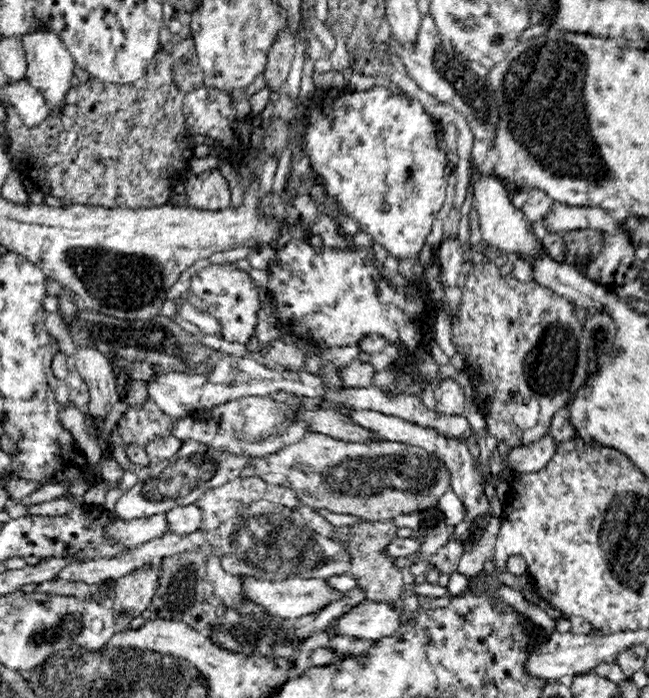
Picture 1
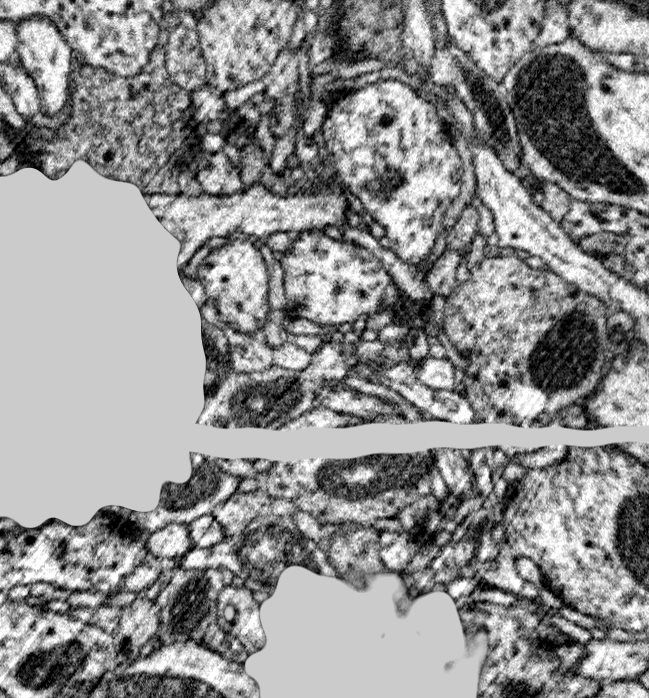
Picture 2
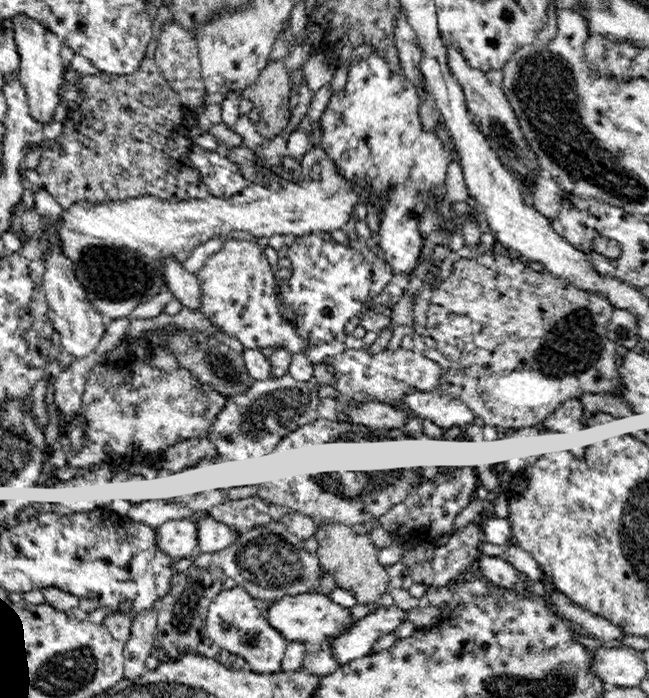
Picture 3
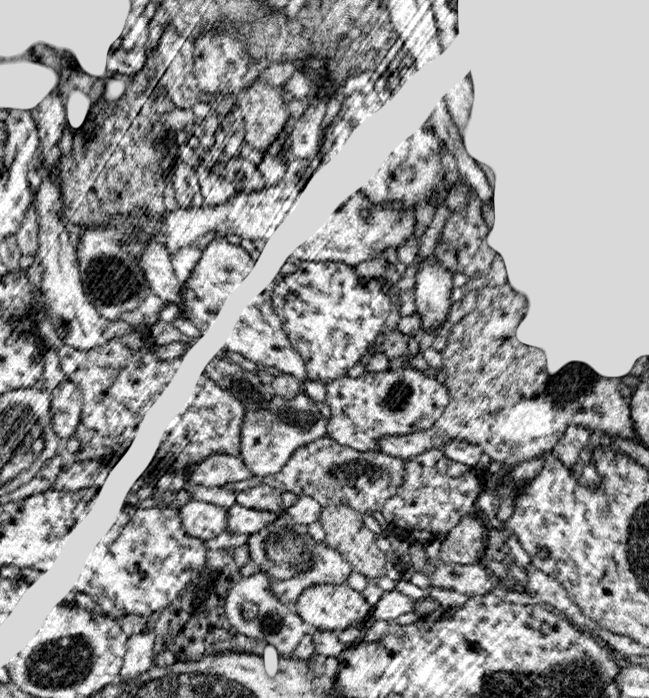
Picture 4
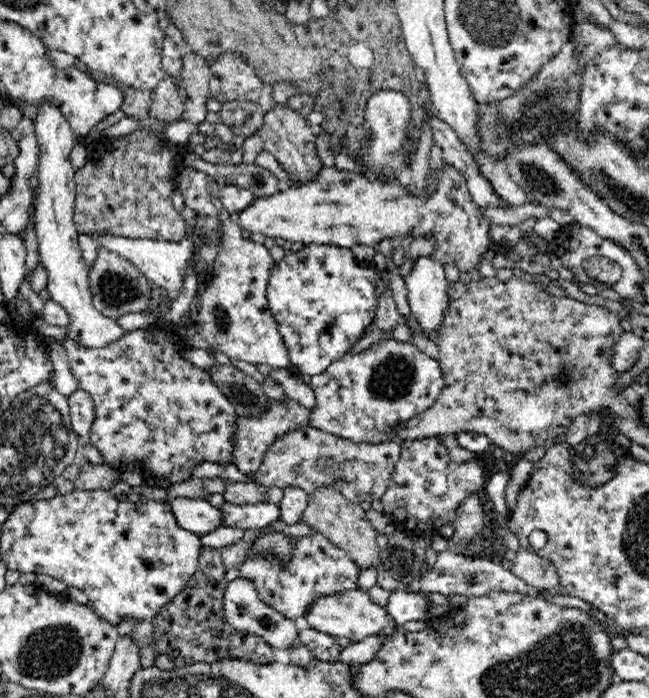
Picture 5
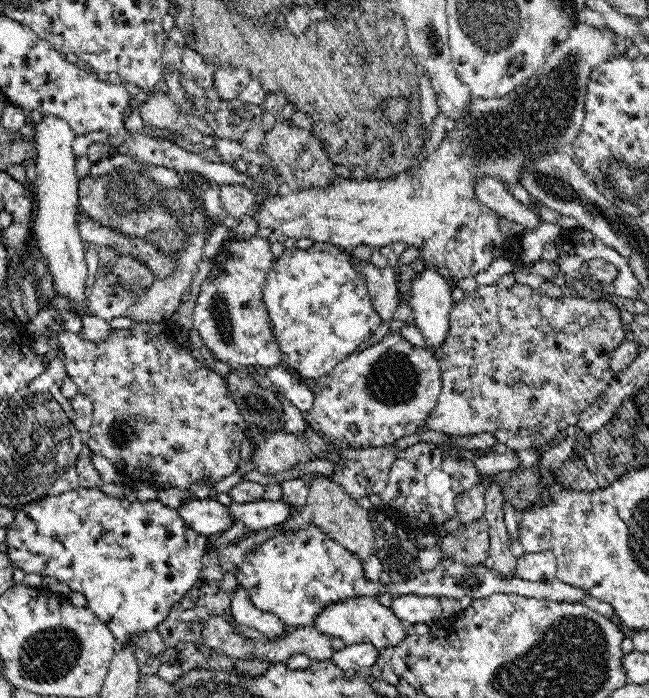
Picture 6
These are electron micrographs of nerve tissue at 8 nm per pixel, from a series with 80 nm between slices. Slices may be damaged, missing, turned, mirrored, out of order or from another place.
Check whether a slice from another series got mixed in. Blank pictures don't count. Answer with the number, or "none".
none

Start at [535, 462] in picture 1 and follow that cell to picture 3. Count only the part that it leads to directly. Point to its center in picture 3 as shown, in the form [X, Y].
[567, 419]

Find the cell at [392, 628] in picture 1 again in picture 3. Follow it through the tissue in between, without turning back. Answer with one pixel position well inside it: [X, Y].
[357, 643]

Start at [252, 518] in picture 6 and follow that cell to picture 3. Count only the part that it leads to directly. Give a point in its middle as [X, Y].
[212, 537]

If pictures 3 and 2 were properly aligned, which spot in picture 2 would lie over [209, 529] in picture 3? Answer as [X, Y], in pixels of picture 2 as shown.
[211, 525]

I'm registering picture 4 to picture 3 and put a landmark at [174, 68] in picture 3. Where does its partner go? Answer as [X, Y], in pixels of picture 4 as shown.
[168, 63]

